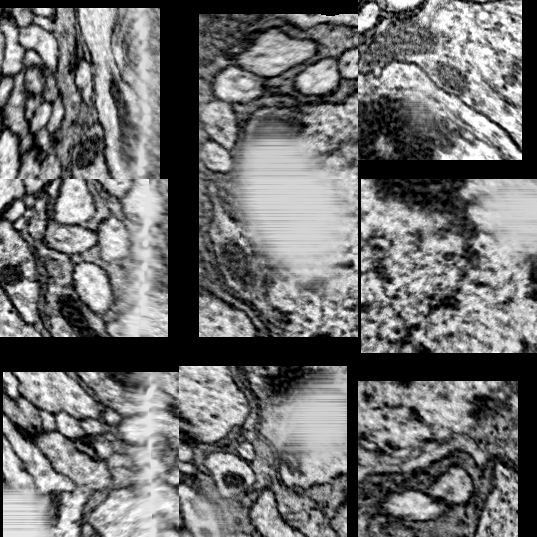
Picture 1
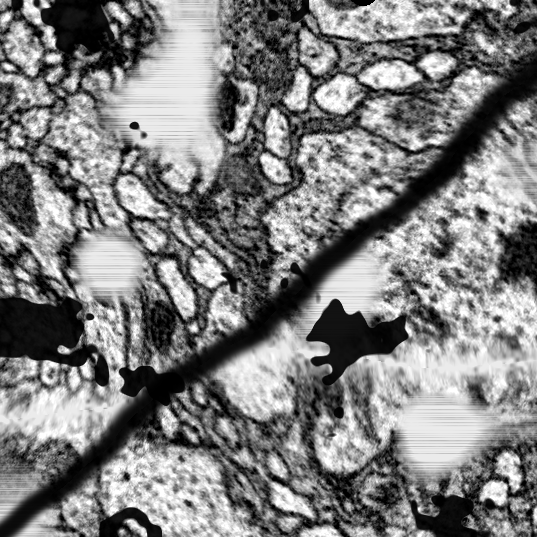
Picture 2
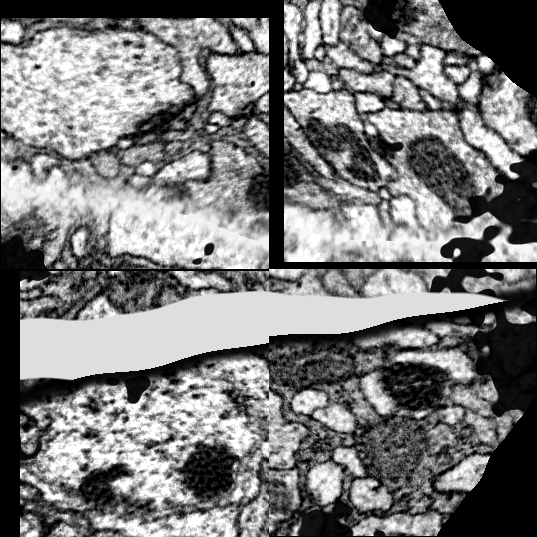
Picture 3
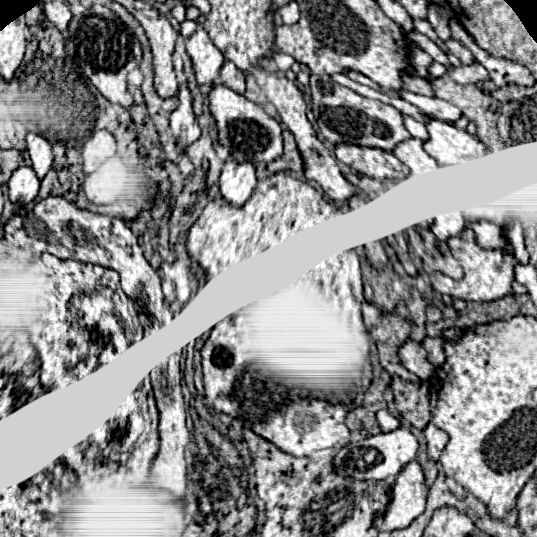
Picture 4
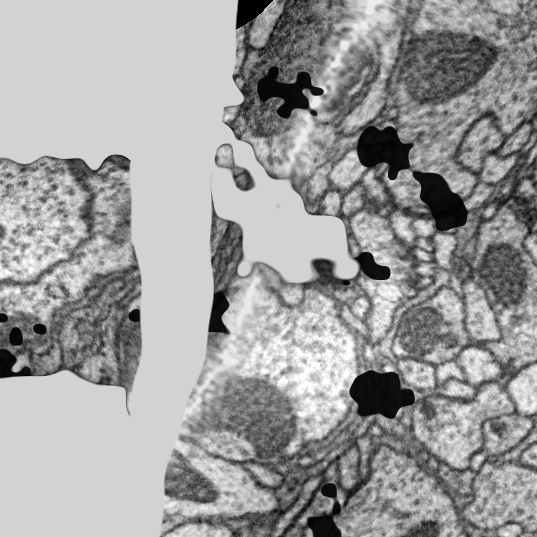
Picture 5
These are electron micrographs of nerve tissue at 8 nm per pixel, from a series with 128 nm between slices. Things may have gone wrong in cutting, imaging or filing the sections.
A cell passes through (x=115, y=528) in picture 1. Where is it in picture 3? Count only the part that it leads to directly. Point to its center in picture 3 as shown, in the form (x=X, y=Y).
(x=74, y=91)

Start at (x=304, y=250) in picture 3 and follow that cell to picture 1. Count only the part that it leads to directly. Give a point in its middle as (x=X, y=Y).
(x=114, y=242)

